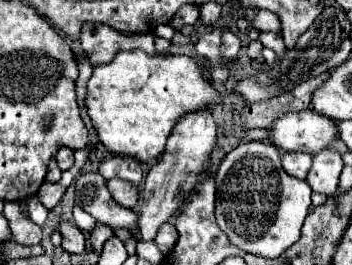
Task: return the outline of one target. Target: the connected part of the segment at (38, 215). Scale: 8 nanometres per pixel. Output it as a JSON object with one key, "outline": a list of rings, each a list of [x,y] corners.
{"outline":[[[37,196],[29,198],[27,204],[29,204],[29,220],[33,220],[39,226],[43,226],[43,222],[47,220],[47,210],[41,206],[41,202],[37,200]]]}

